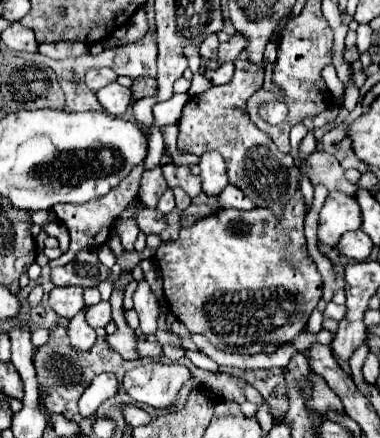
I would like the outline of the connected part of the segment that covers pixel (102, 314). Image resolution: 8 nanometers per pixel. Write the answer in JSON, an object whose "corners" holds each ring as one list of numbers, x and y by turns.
{"corners":[[100,301,98,305,86,307,84,313,86,313,86,323,88,323,92,329,106,327,108,321,112,319,112,315,110,315,110,303,108,303,108,301]]}

